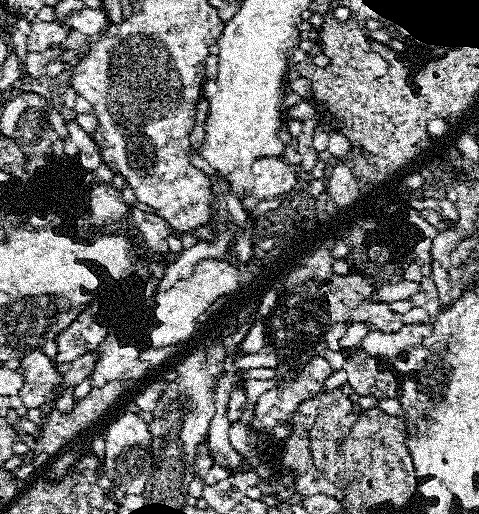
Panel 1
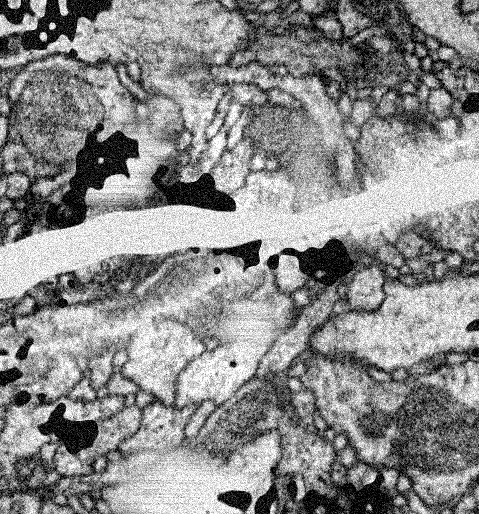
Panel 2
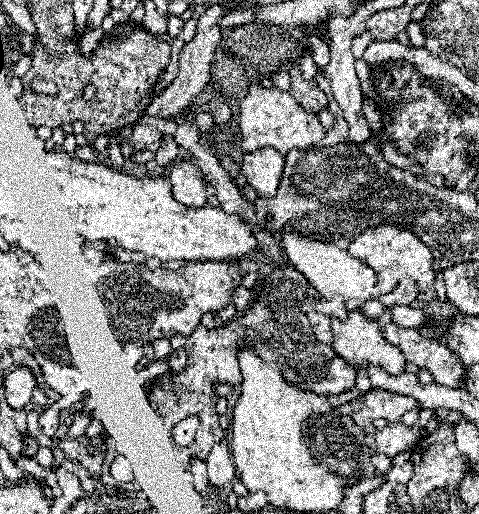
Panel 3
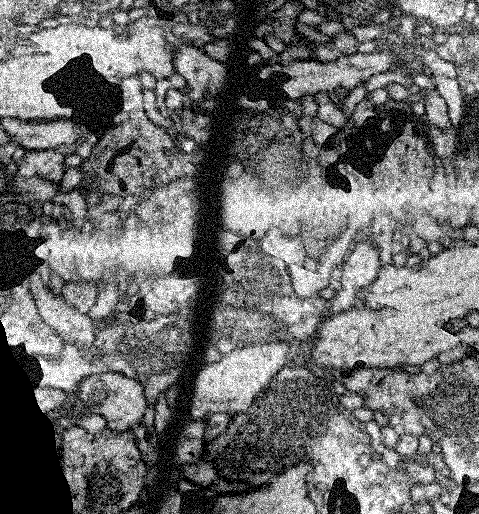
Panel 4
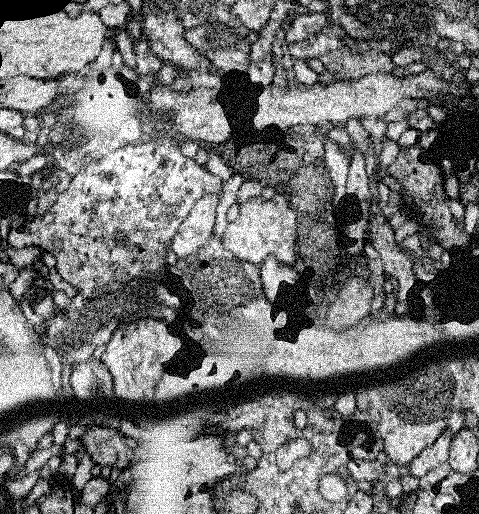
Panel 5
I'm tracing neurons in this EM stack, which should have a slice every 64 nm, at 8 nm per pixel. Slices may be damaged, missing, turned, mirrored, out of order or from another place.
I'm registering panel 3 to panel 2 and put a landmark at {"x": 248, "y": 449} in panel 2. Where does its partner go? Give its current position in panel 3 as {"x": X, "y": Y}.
{"x": 265, "y": 351}

